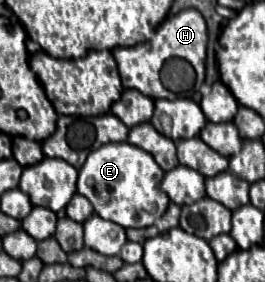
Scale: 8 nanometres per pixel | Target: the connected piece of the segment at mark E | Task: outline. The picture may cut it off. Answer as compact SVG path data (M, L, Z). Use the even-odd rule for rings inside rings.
M108 143L92 151L78 173L78 193L84 195L94 211L120 227L150 227L168 209L168 195L160 189L164 171L154 157L130 143Z

